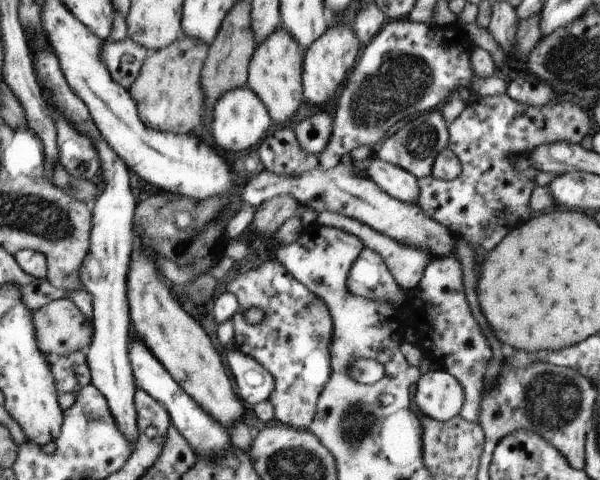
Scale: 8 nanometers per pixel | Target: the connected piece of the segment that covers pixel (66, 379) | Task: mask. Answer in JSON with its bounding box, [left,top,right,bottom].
[51,354,91,396]

